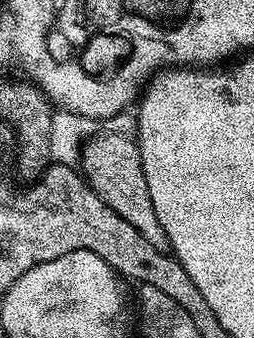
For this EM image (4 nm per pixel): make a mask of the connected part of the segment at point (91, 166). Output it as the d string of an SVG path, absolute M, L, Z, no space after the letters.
M112 129L106 132L106 135L94 134L84 142L79 160L83 178L104 203L111 205L111 209L119 213L123 221L131 221L131 225L135 225L135 229L139 229L139 233L143 233L143 237L151 241L151 245L164 248L167 243L165 230L163 225L159 225L159 217L155 217L151 193L147 193L147 177L143 173L143 161L136 138Z

